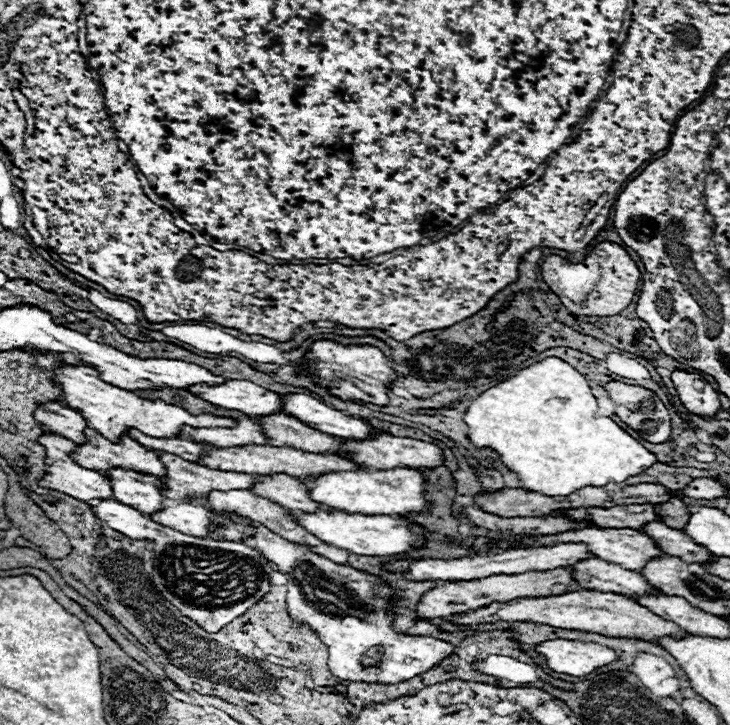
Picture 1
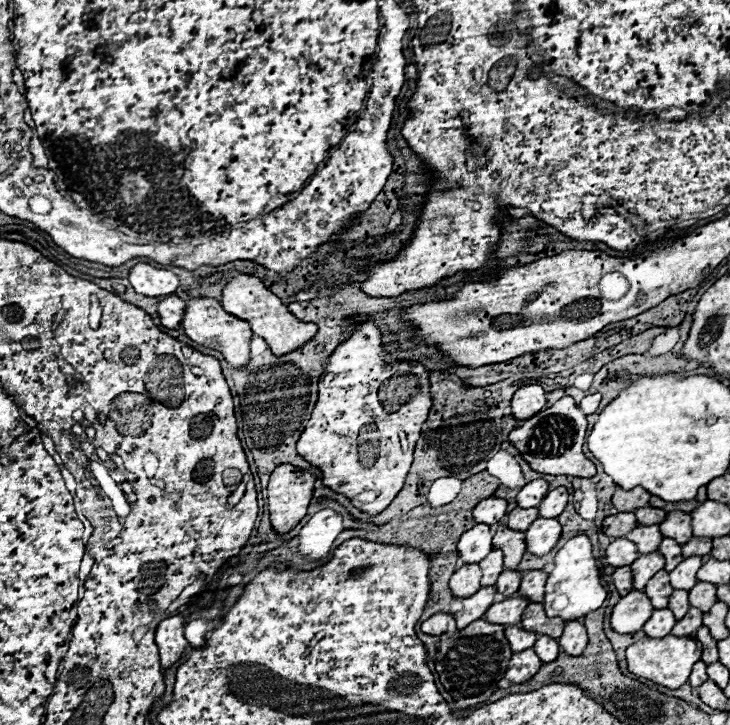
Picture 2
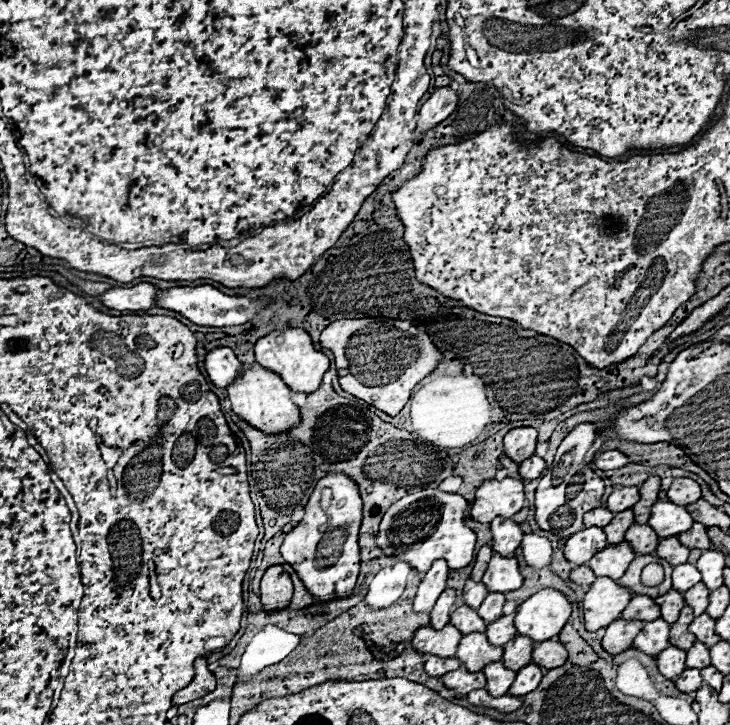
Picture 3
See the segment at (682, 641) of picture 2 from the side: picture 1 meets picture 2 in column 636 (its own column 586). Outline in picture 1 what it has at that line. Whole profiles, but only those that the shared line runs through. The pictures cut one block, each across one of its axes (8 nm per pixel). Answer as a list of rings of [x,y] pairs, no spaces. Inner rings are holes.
[[[546,640],[536,646],[536,652],[546,658],[550,670],[568,674],[568,676],[588,676],[600,666],[606,666],[618,660],[618,654],[596,642],[578,642],[578,640]]]

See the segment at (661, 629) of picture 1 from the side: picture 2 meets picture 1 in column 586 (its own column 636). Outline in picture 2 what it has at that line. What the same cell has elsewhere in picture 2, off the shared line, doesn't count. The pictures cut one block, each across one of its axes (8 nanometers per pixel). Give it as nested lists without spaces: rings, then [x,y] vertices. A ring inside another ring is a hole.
[[[640,590],[628,592],[624,598],[618,600],[618,604],[612,608],[610,626],[618,634],[634,634],[642,630],[644,622],[648,620],[648,614],[652,614],[654,606],[650,604],[648,596]]]

